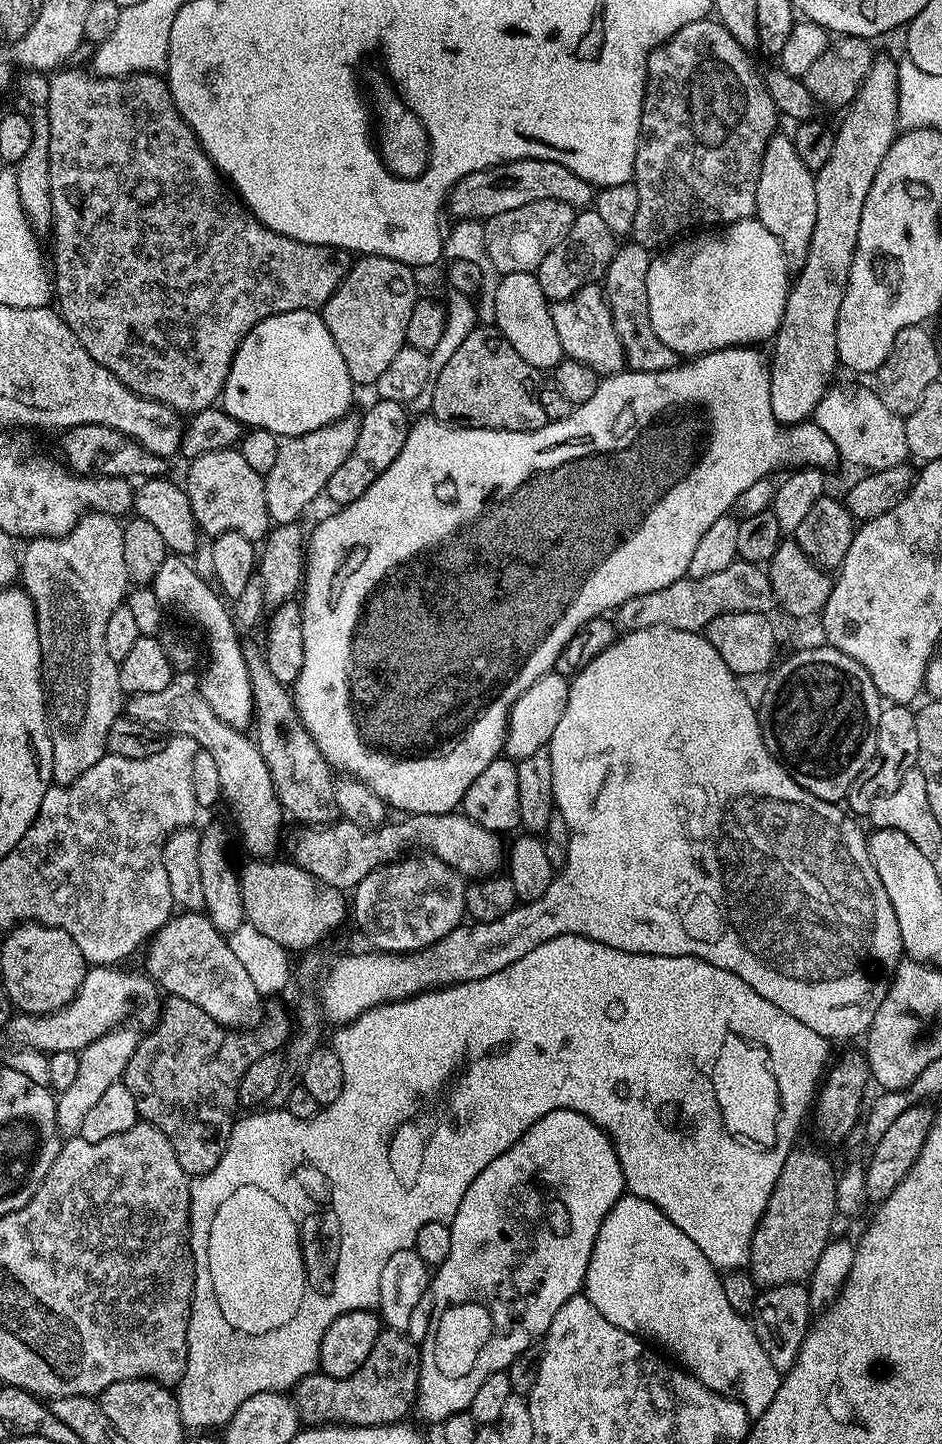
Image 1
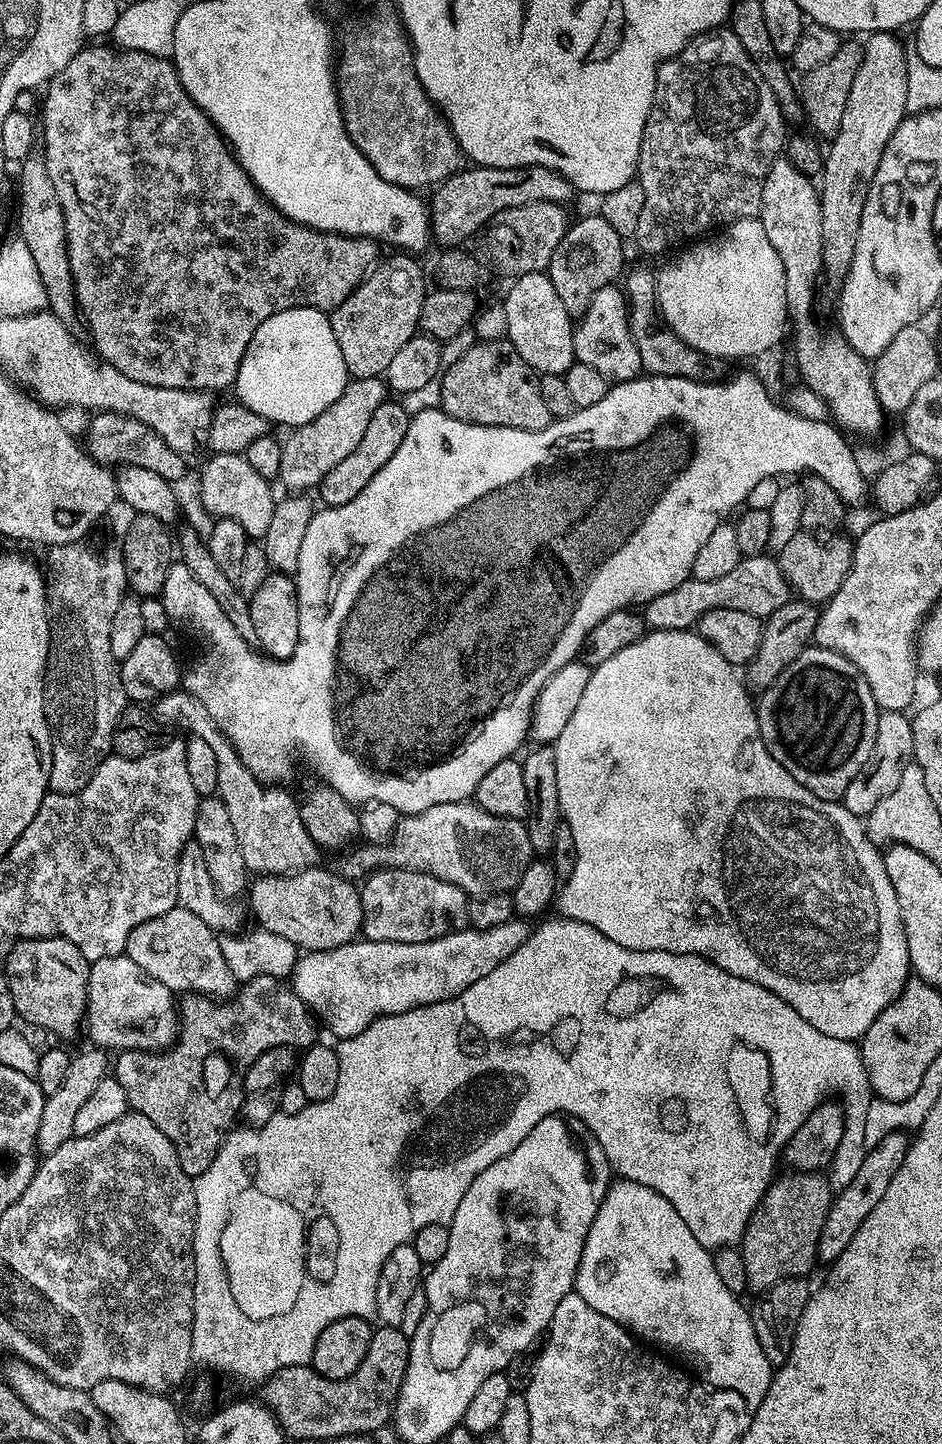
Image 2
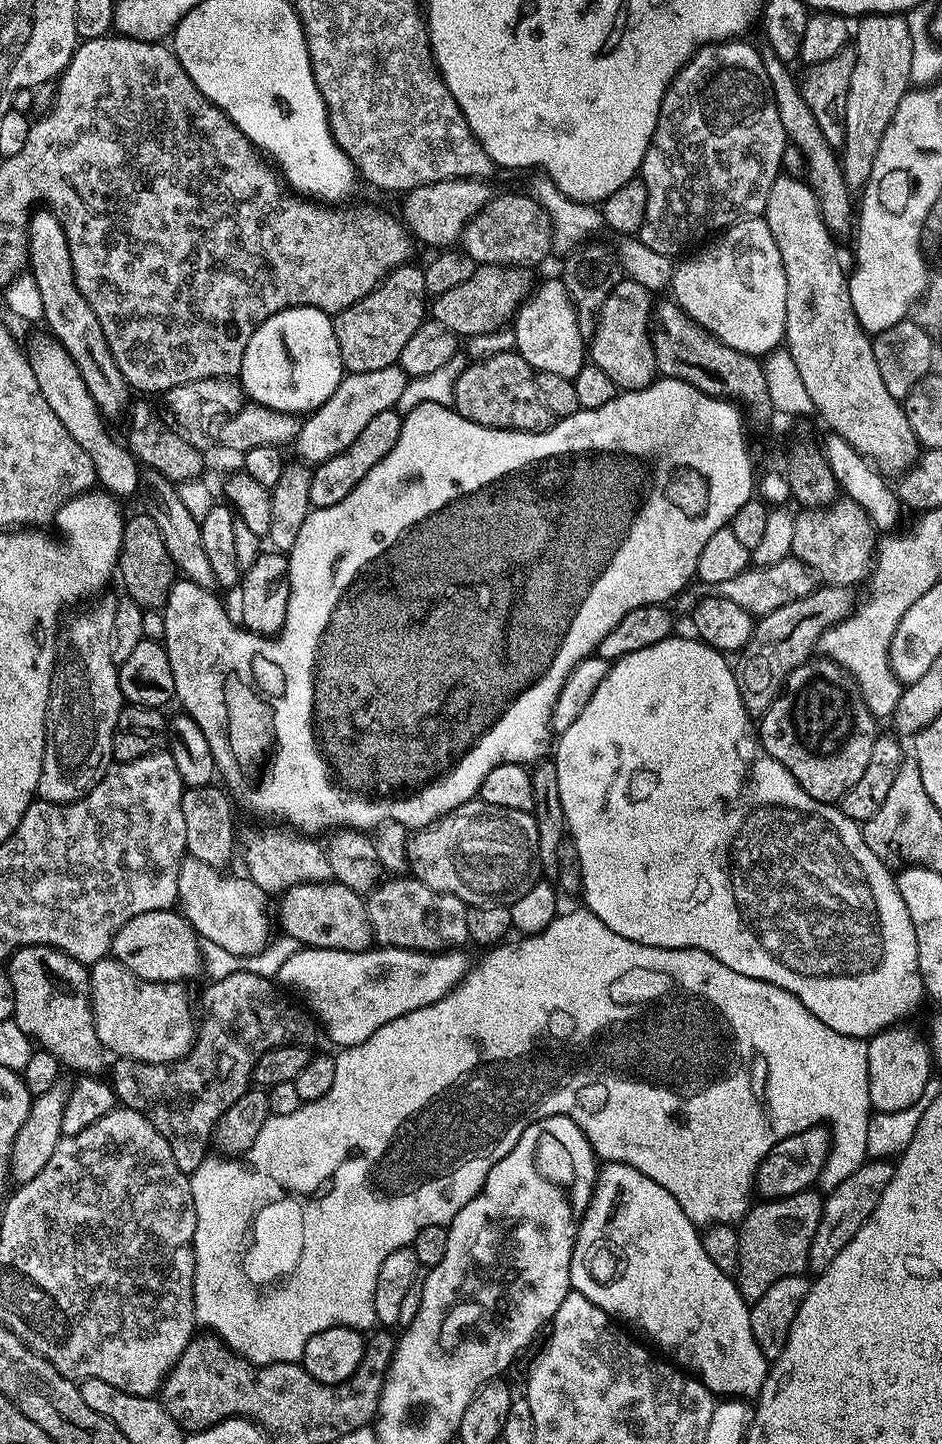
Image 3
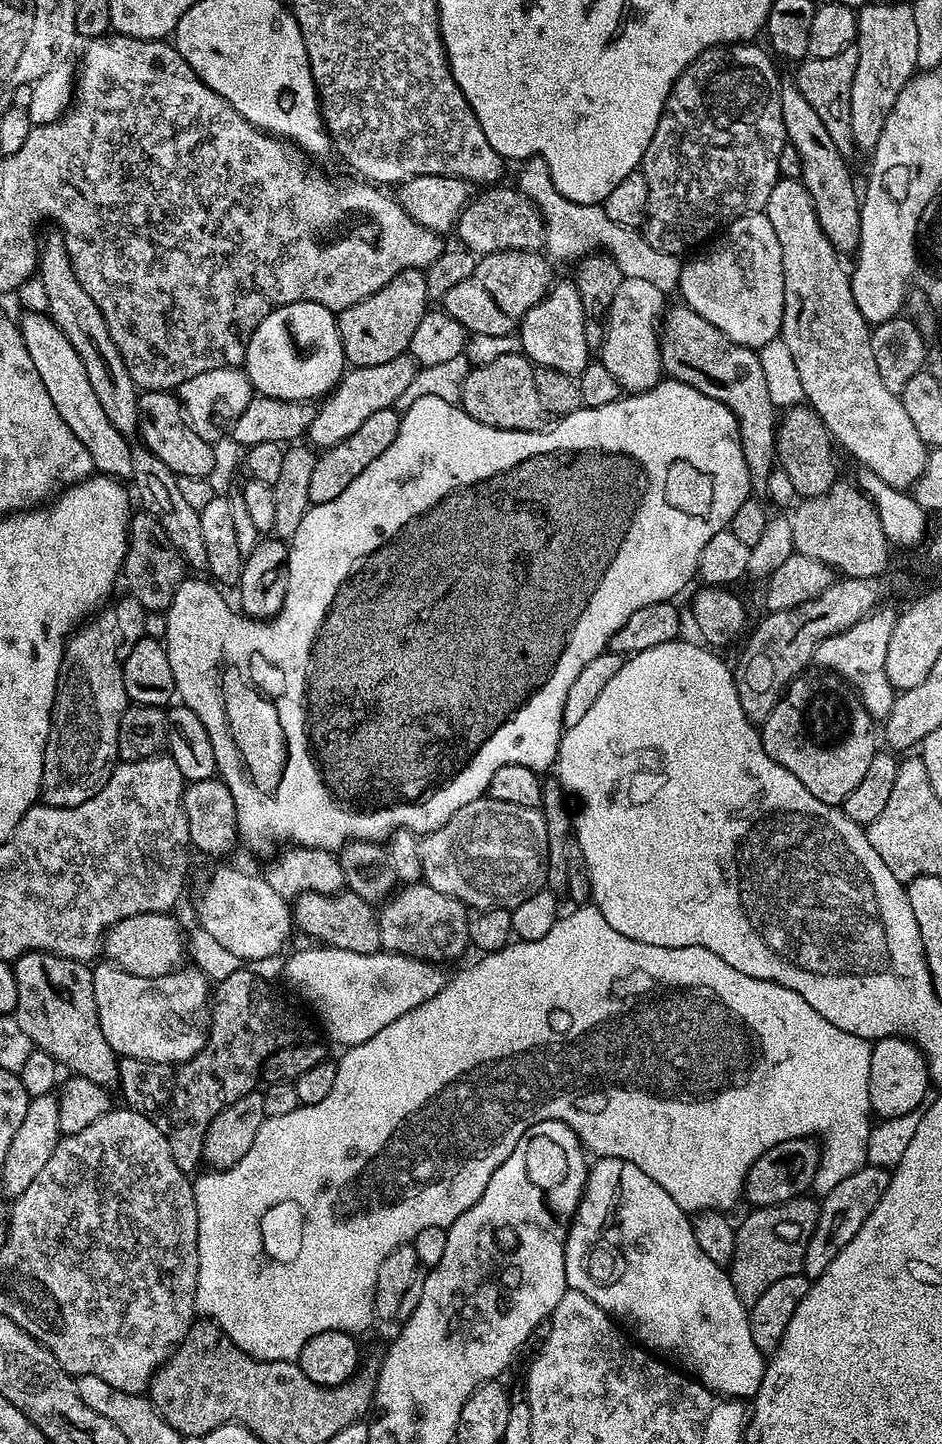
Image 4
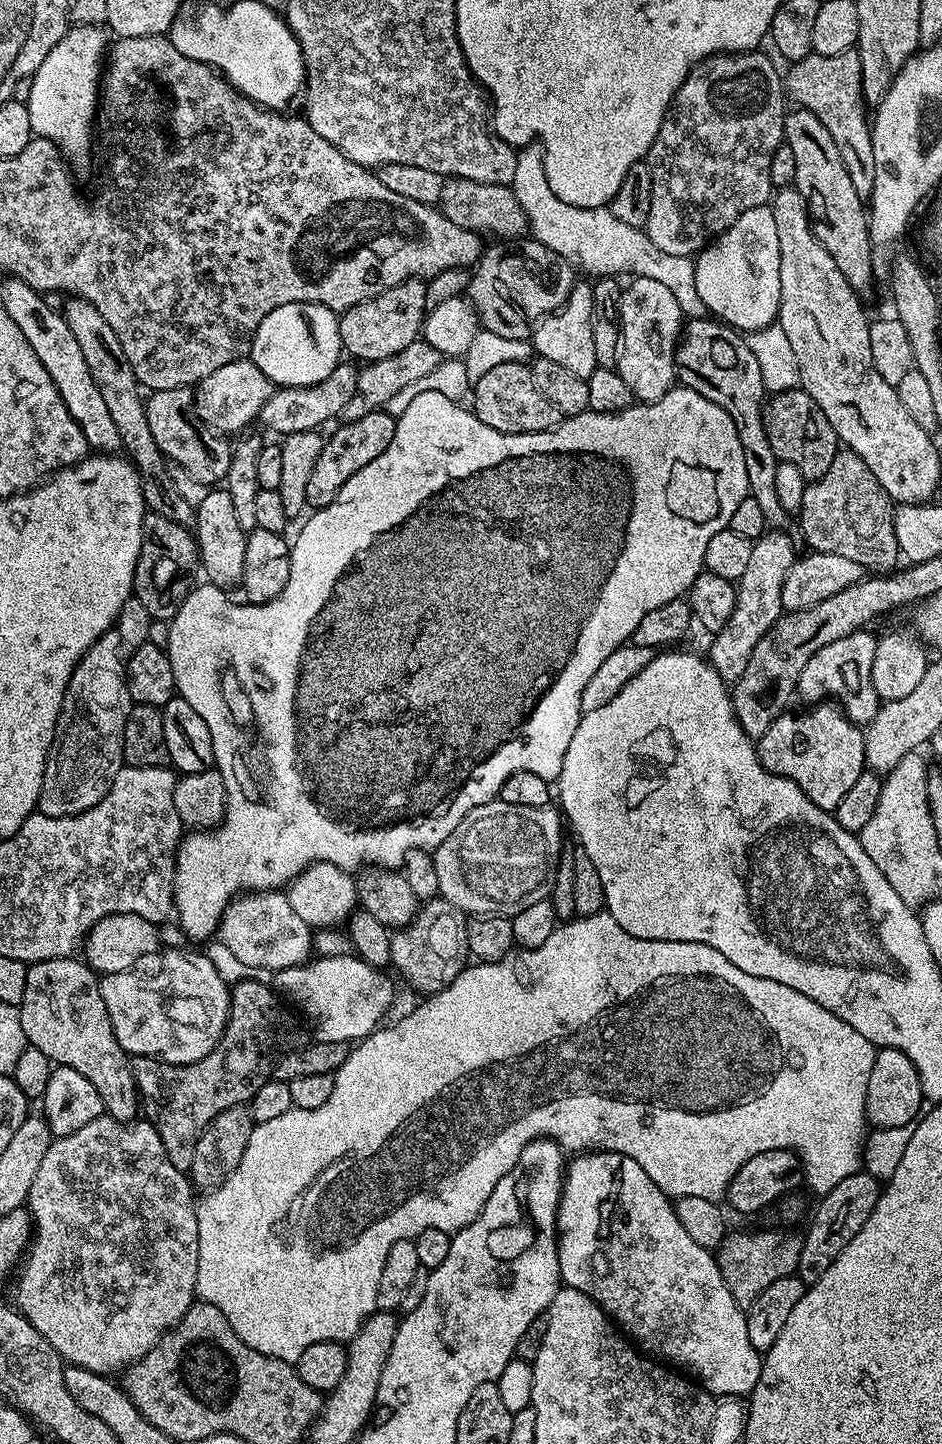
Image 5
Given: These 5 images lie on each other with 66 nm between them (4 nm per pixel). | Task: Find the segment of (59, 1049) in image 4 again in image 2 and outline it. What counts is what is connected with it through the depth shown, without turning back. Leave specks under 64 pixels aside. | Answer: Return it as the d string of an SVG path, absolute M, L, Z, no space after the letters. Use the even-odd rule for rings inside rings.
M61 936L19 940L9 950L3 964L2 971L9 980L16 1015L21 1021L24 1019L26 1023L44 1032L53 1032L64 1040L81 1031L84 1012L88 1008L90 961L74 942Z

